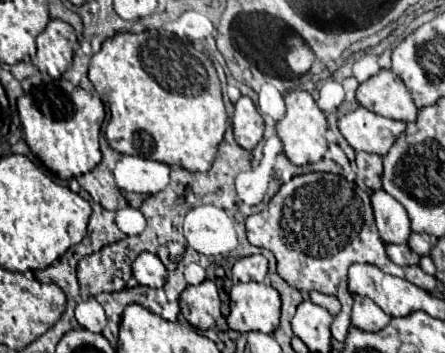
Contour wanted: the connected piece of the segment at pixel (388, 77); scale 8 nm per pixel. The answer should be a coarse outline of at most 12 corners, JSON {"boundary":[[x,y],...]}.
{"boundary":[[392,70],[362,82],[356,100],[370,112],[402,122],[418,114]]}

